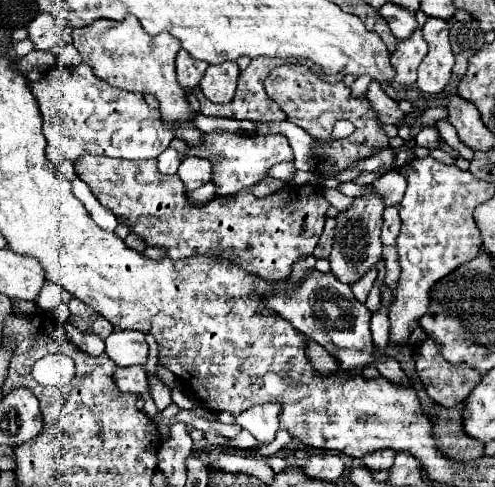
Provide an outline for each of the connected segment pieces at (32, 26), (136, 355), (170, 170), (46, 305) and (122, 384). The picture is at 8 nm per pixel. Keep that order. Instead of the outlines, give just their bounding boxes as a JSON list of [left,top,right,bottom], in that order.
[[28,14,62,52],[106,330,148,366],[158,148,184,174],[38,282,62,310],[114,366,146,394]]

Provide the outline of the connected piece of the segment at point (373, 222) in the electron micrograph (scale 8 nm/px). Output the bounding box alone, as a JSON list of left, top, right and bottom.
[330,194,384,284]

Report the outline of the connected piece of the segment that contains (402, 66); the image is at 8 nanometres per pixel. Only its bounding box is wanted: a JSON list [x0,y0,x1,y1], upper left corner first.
[390,28,428,86]

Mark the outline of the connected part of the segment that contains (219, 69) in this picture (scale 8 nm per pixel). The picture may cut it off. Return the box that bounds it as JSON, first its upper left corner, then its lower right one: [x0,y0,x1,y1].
[198,62,240,104]

